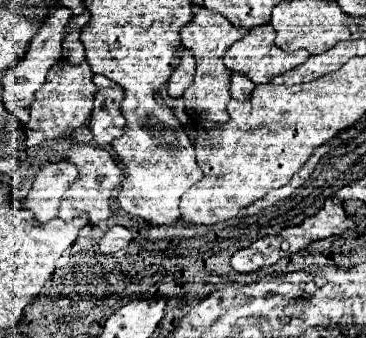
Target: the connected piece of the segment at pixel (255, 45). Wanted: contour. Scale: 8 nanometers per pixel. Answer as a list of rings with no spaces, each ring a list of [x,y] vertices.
[[[266,26],[252,28],[248,36],[228,48],[224,56],[226,68],[230,72],[246,74],[254,84],[264,84],[272,76],[302,64],[310,56],[306,50],[284,54],[284,50],[274,44],[272,34],[268,36],[268,32],[272,30],[266,30]]]

